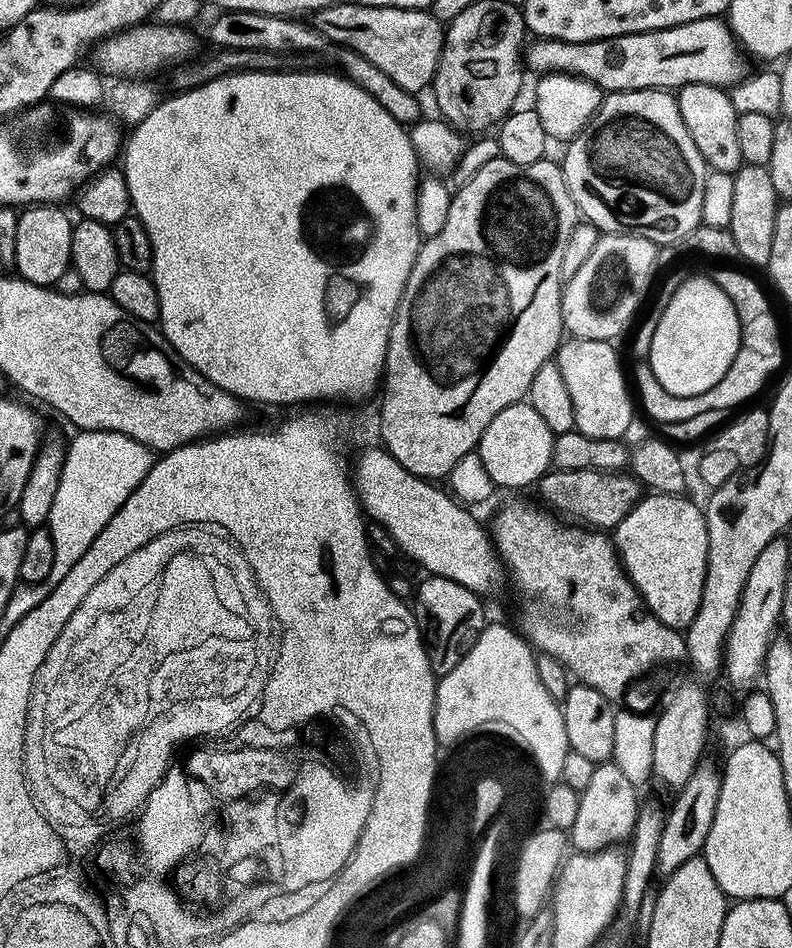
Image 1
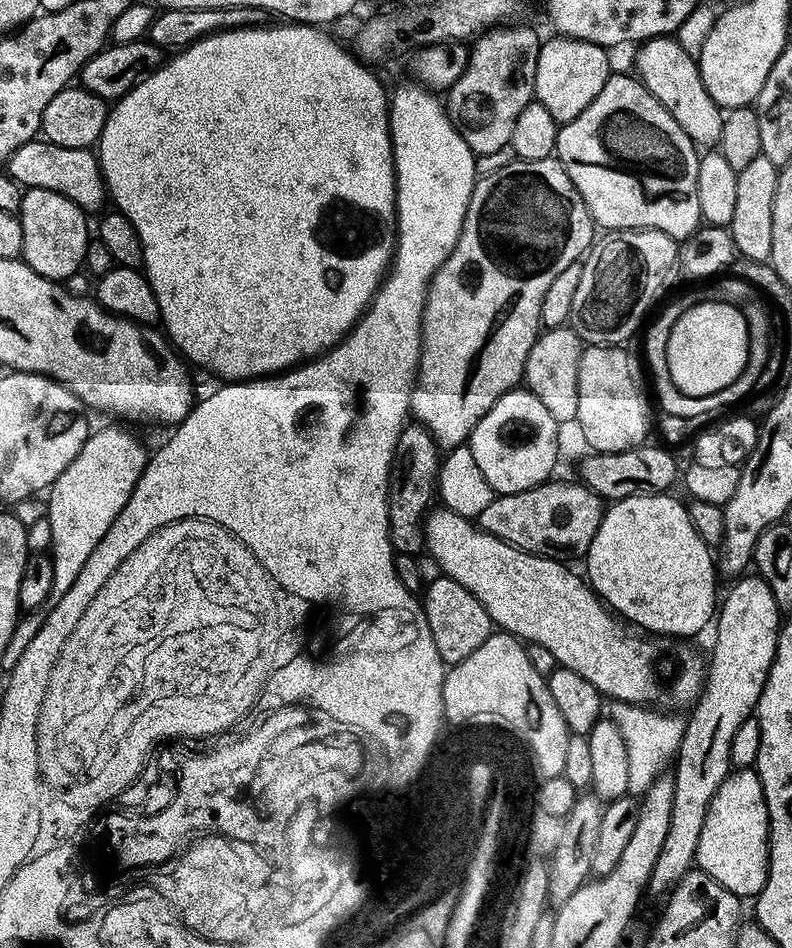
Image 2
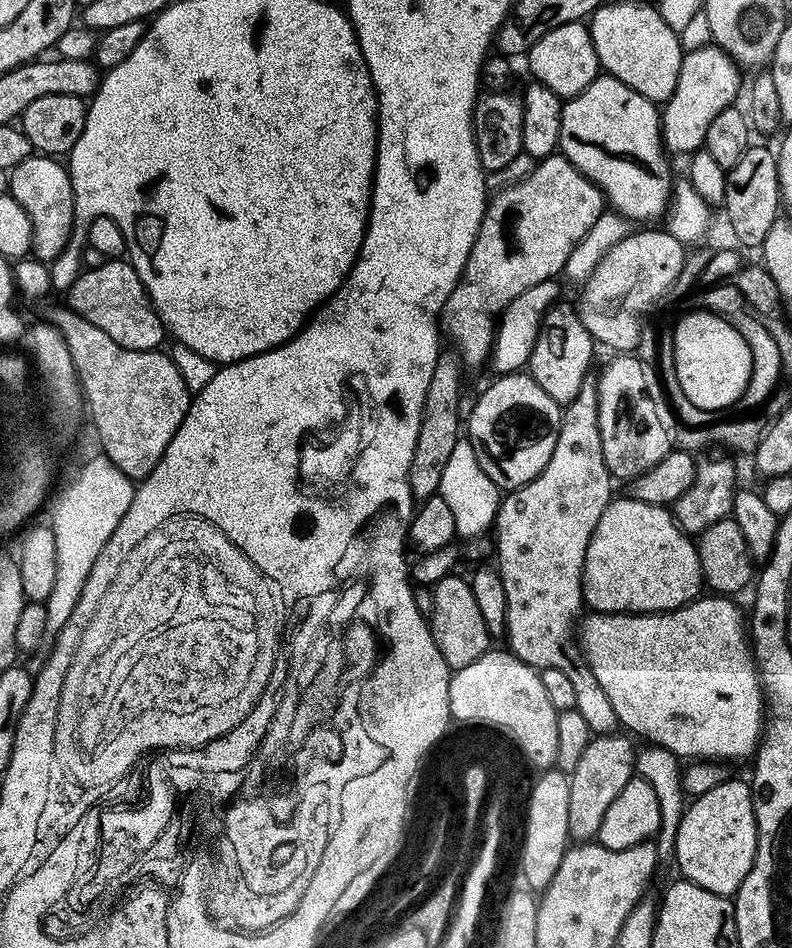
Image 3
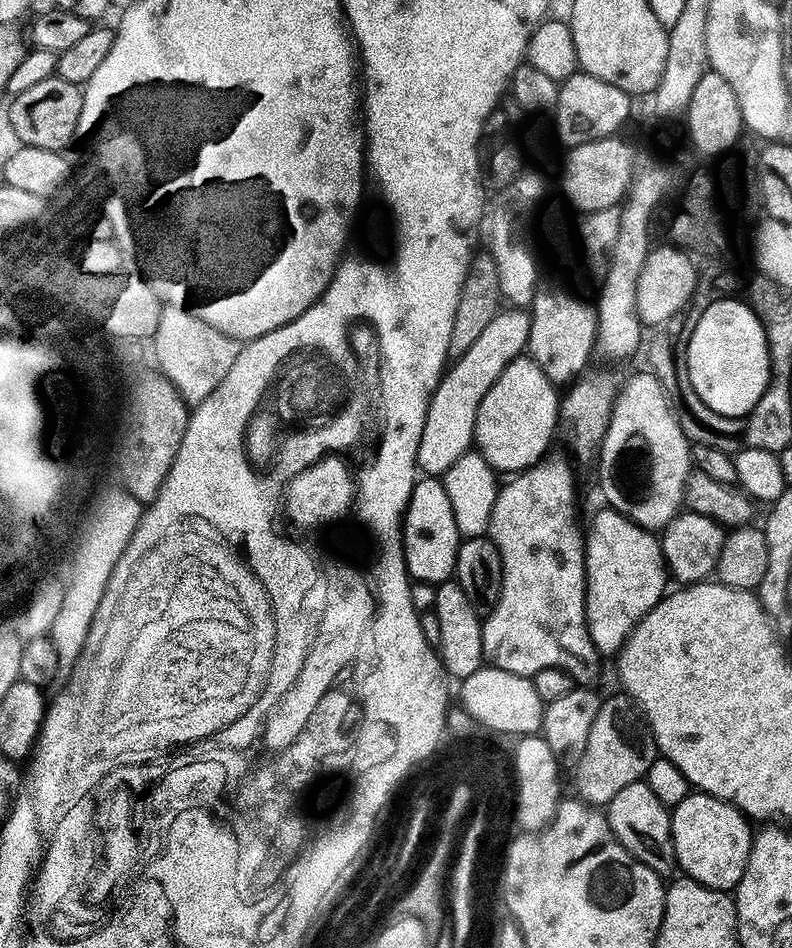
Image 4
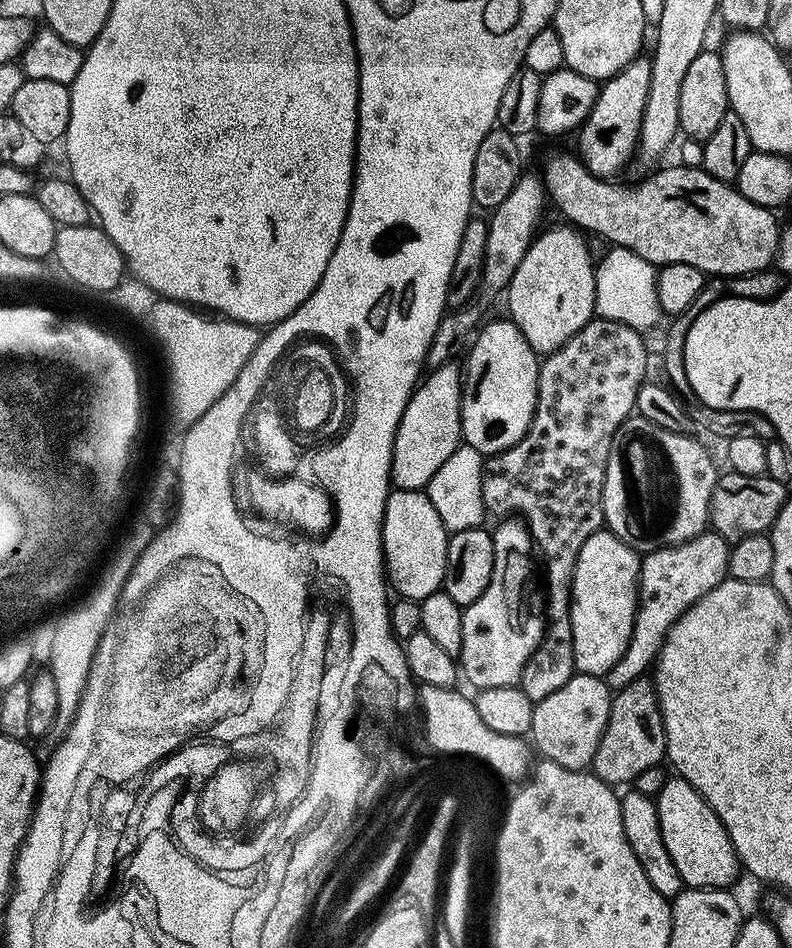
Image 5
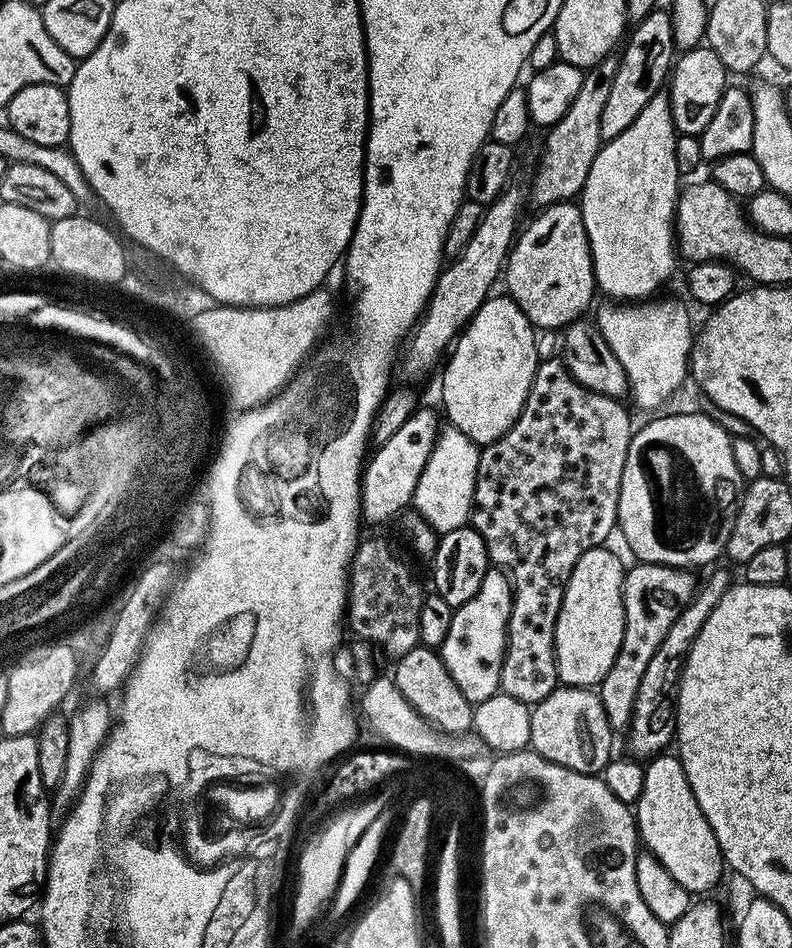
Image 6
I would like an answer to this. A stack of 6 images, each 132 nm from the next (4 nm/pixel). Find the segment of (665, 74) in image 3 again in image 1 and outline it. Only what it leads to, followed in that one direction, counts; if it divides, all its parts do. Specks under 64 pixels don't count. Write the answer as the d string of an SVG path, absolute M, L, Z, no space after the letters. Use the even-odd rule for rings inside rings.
M688 84L679 89L678 99L682 122L686 122L686 130L690 130L690 138L694 138L694 146L698 146L705 164L713 172L735 174L744 159L738 146L738 115L729 93L709 84Z

